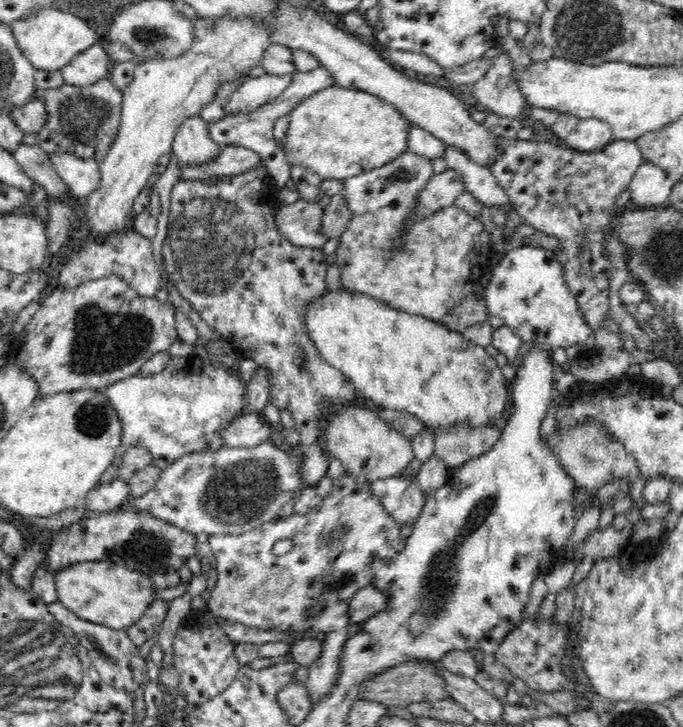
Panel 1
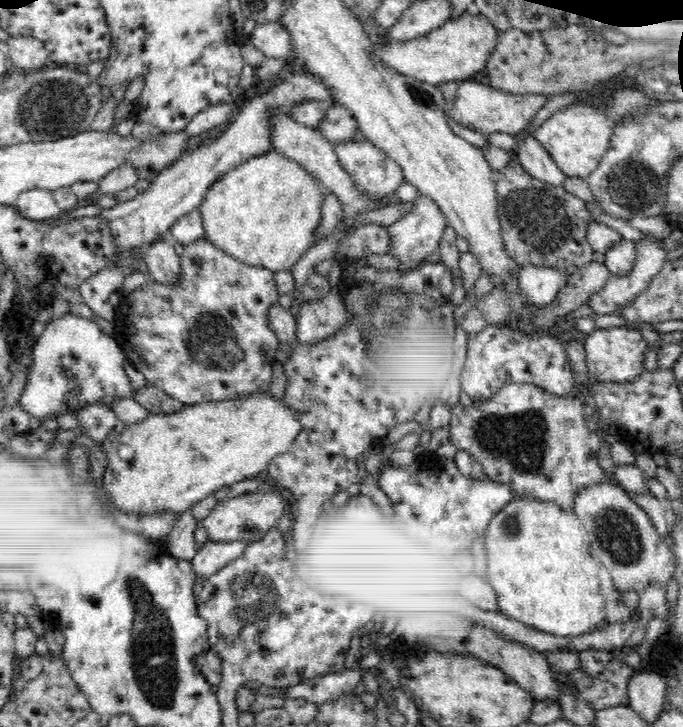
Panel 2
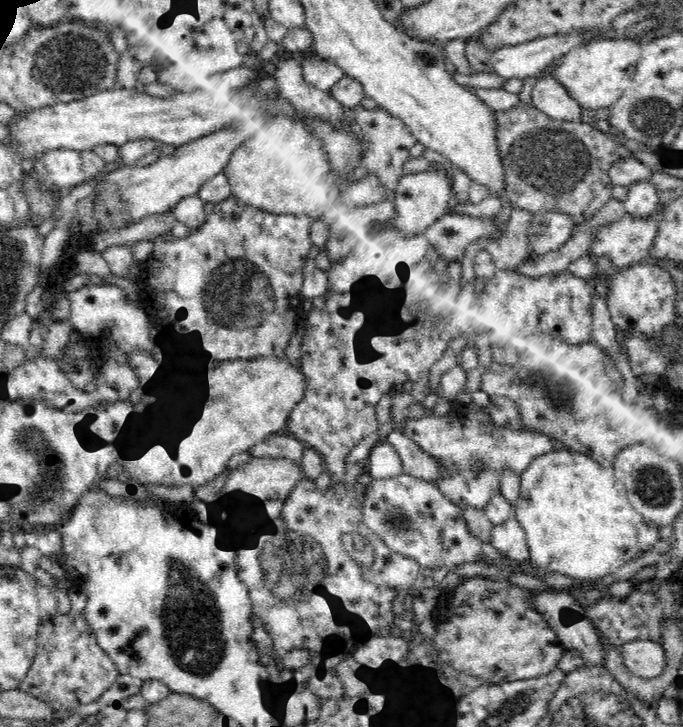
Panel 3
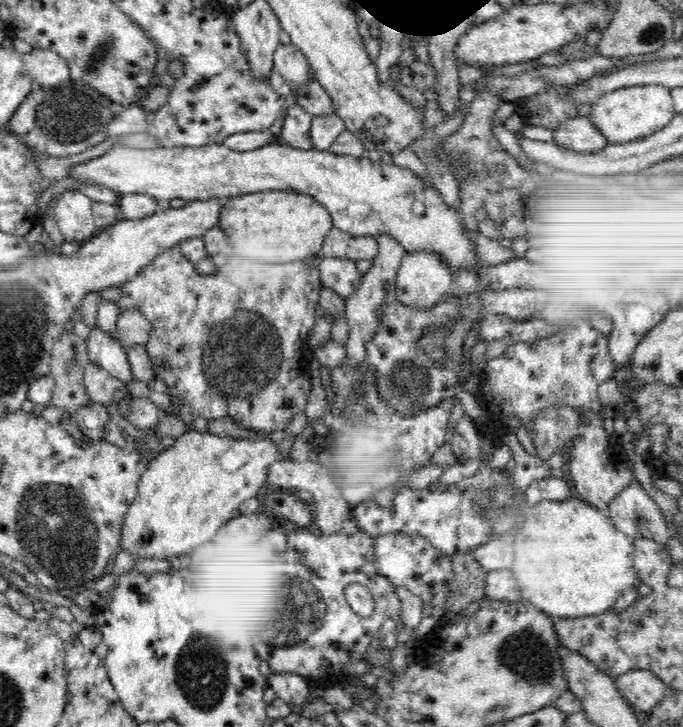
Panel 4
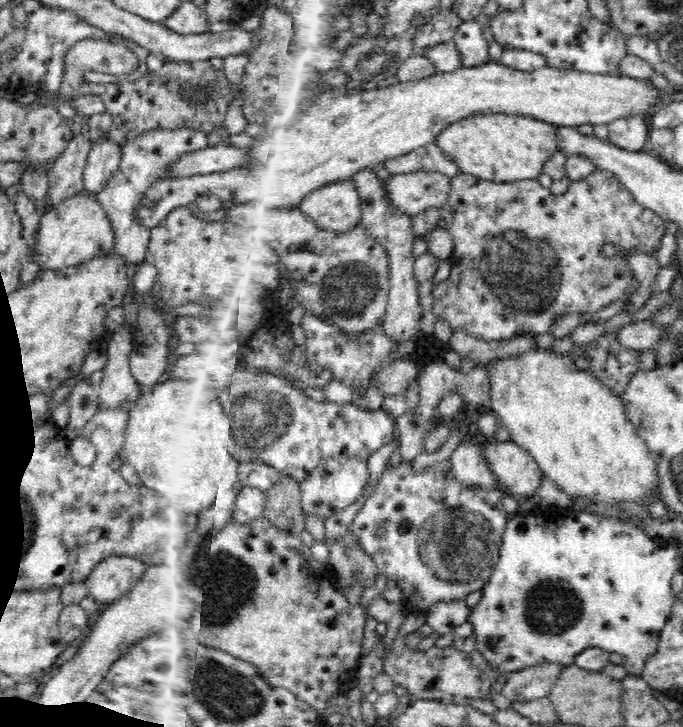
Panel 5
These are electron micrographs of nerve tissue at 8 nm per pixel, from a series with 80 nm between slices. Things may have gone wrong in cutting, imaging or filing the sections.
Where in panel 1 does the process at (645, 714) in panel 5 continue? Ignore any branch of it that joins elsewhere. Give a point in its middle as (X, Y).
(486, 709)

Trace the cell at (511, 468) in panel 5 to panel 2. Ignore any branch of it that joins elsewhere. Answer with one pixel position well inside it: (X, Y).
(246, 518)

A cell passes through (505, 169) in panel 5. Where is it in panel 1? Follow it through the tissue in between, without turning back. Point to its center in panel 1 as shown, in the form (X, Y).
(342, 134)

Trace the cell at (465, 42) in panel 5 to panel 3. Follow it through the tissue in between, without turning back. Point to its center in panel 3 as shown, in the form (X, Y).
(288, 78)

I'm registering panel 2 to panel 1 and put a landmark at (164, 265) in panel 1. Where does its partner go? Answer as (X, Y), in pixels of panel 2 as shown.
(459, 361)

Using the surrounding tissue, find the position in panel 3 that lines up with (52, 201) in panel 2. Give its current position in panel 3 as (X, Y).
(78, 167)

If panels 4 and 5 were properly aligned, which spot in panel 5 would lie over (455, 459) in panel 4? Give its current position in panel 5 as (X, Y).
(297, 372)

